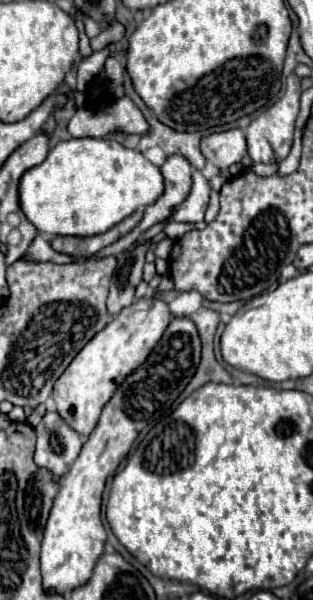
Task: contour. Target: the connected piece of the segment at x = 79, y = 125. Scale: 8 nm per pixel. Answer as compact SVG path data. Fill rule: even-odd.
M130 97L118 99L104 111L78 109L68 123L72 137L102 137L106 133L148 133L150 125Z

